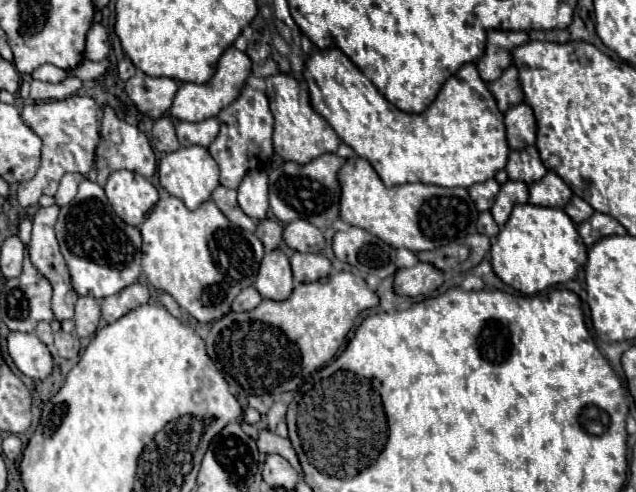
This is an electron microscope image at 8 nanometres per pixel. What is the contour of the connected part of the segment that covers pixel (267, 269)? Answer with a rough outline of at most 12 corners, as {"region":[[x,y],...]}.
{"region":[[284,251],[264,255],[256,277],[262,297],[290,297],[290,261]]}

